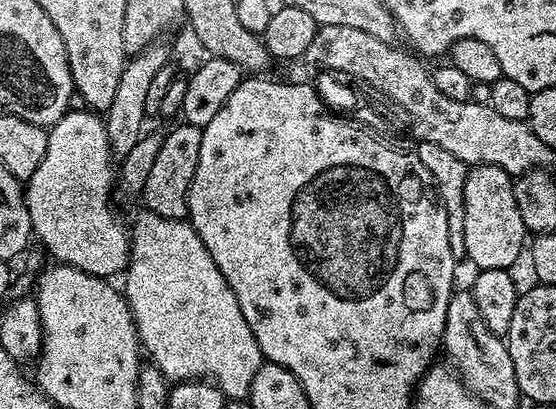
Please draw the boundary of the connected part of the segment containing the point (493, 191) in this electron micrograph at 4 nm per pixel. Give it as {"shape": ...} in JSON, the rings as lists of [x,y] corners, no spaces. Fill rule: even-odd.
{"shape":[[[474,166],[469,169],[466,187],[463,190],[463,241],[466,242],[465,257],[475,266],[475,269],[511,269],[519,258],[523,248],[525,251],[528,231],[518,210],[517,200],[514,198],[513,186],[515,181],[508,172],[496,166]]]}

